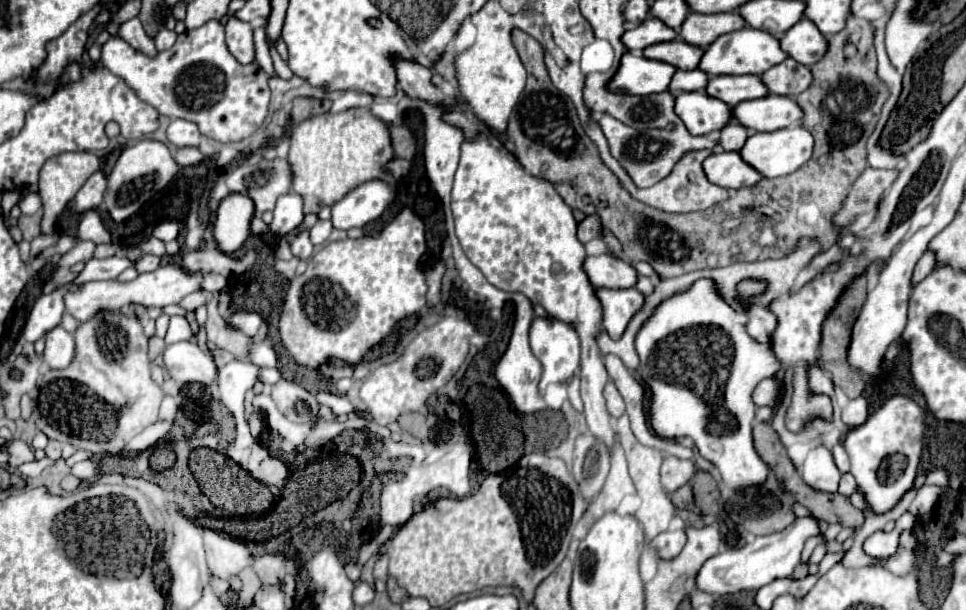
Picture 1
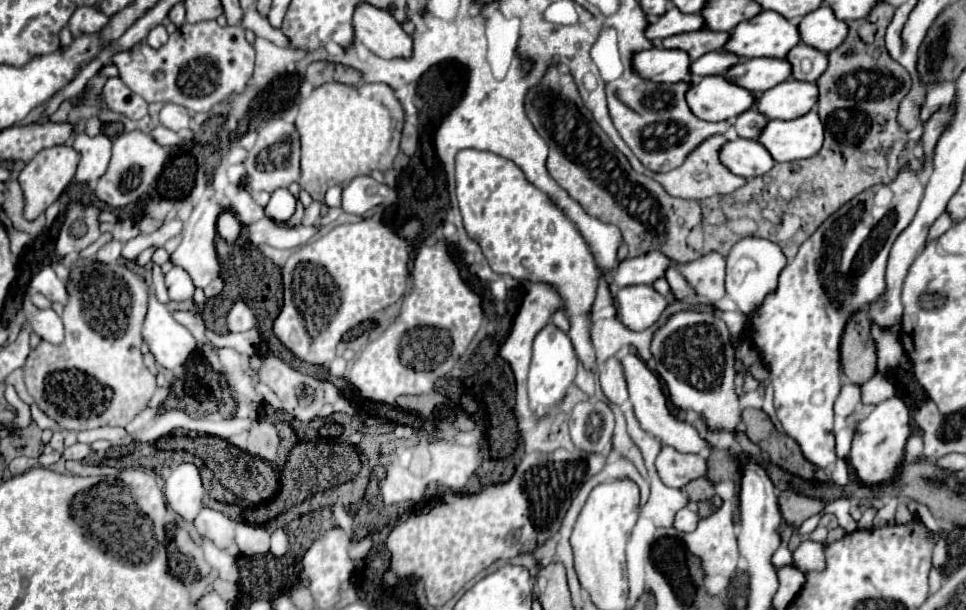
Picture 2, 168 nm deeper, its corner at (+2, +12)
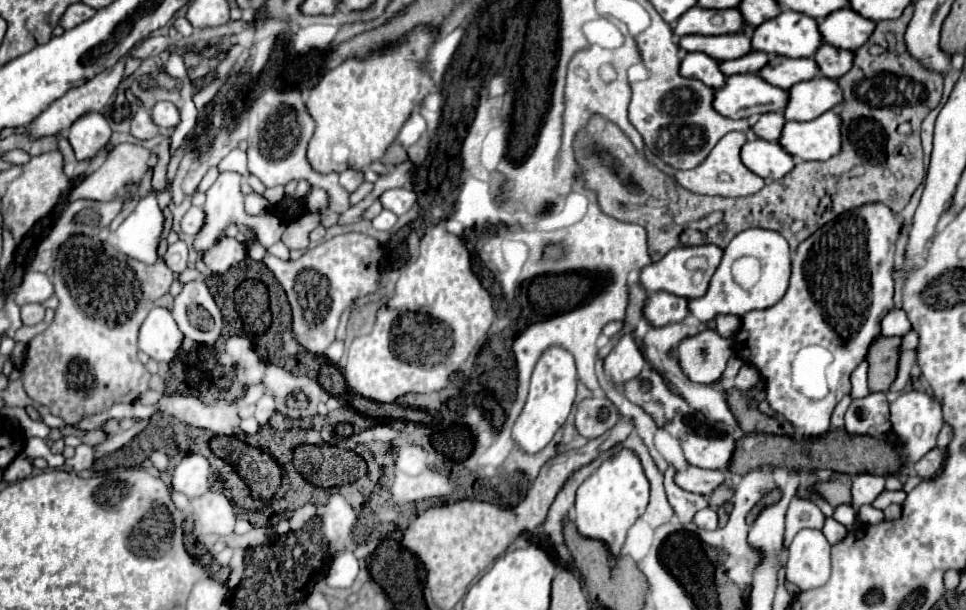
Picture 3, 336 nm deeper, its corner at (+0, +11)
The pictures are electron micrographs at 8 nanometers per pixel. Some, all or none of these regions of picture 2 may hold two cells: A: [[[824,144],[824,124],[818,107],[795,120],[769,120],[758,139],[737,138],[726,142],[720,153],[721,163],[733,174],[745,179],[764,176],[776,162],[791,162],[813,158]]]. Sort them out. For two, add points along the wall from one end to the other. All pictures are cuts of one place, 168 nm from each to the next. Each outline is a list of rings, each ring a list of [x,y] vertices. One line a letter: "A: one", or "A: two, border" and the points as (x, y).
A: two, border (758, 139), (768, 151), (775, 162)

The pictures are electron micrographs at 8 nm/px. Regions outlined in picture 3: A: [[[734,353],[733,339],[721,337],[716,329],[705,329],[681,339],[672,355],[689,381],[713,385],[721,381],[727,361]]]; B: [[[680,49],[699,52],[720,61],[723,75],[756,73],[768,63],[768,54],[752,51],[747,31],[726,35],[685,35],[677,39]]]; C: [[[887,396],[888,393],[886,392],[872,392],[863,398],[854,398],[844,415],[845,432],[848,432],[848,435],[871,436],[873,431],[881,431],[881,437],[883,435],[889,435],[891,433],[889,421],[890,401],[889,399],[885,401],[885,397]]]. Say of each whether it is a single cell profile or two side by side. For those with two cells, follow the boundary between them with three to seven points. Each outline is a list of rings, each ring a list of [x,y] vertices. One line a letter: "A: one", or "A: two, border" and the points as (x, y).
A: one
B: two, border (751, 49), (747, 54), (743, 54), (740, 57), (729, 58), (720, 62)
C: one

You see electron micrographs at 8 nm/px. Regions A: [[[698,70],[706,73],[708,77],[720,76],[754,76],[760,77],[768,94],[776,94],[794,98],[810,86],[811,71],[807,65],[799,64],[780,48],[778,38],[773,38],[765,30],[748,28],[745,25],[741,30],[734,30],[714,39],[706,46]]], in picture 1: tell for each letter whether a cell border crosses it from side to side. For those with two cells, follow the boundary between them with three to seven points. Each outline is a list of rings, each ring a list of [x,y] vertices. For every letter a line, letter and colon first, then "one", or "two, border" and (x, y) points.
A: two, border (787, 58), (767, 69), (760, 77)

